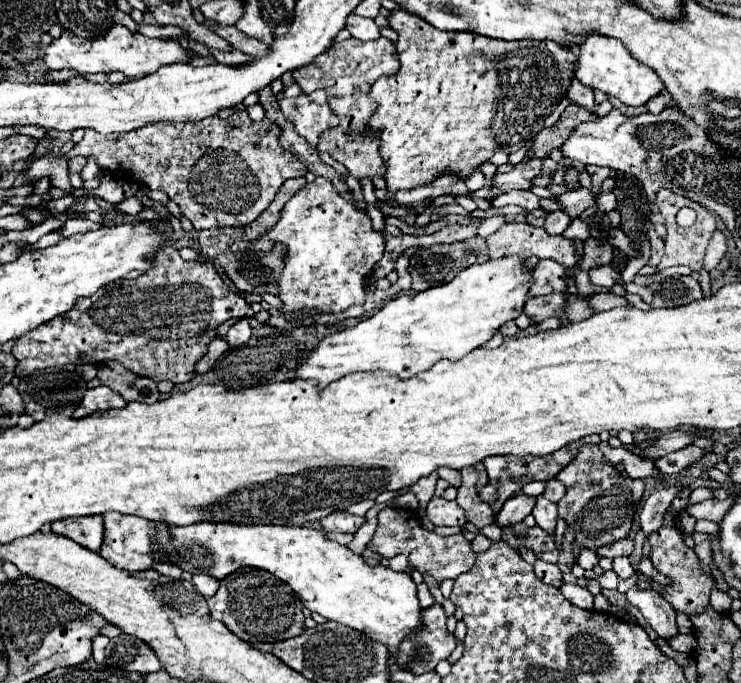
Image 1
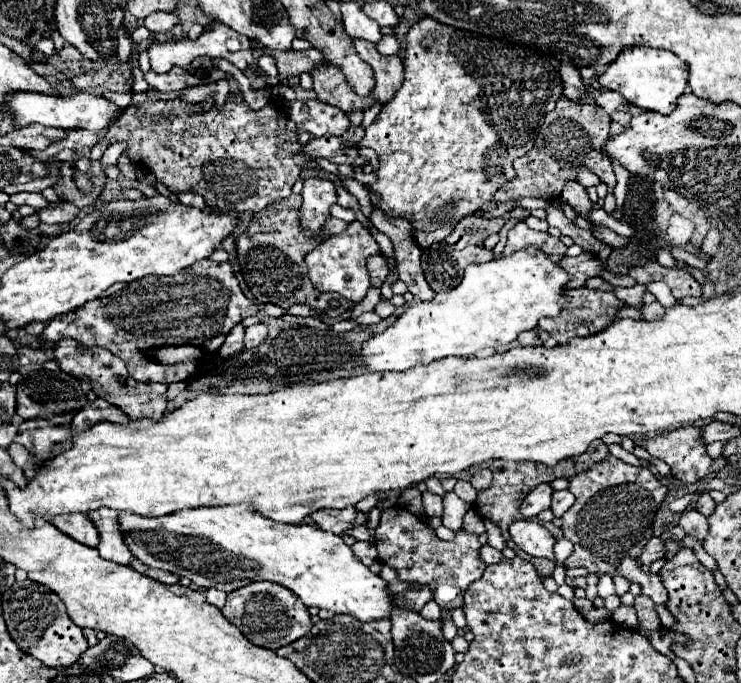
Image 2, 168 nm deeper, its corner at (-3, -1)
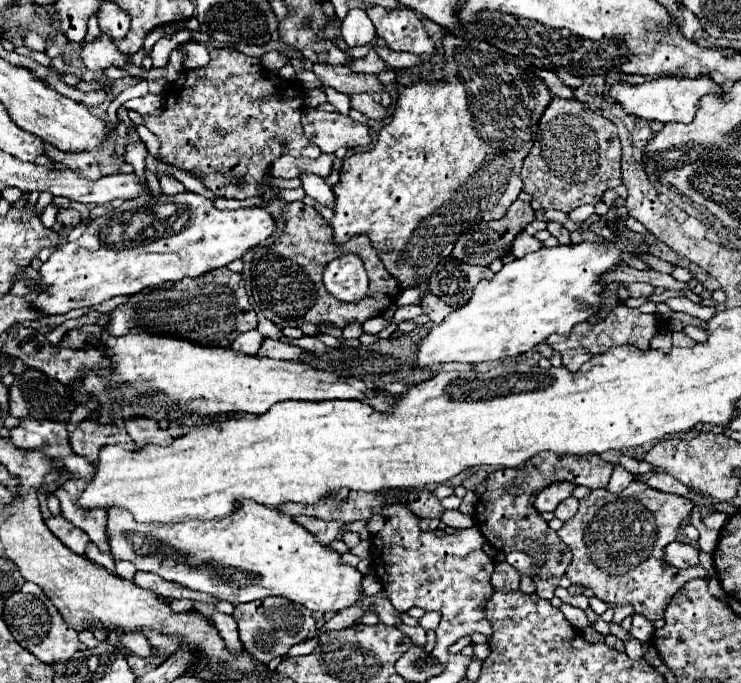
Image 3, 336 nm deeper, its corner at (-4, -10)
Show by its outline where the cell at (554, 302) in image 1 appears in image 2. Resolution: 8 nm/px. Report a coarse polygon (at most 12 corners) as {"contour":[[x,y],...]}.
{"contour":[[567,290],[557,318],[543,318],[559,344],[593,336],[627,306],[613,292]]}

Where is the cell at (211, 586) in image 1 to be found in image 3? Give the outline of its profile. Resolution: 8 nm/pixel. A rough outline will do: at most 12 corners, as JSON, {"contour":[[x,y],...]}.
{"contour":[[220,611],[212,613],[214,625],[226,645],[242,651],[236,621]]}

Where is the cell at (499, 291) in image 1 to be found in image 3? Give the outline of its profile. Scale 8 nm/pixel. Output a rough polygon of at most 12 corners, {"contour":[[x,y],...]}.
{"contour":[[614,243],[556,245],[482,279],[416,369],[514,357],[600,303]]}

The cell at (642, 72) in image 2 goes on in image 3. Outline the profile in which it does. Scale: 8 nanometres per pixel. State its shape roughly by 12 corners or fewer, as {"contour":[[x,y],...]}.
{"contour":[[706,75],[616,83],[608,95],[646,121],[694,119],[702,95],[722,89]]}

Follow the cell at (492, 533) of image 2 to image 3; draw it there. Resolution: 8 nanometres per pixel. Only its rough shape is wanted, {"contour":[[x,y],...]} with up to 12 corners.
{"contour":[[506,553],[504,561],[520,573],[536,575],[526,553]]}

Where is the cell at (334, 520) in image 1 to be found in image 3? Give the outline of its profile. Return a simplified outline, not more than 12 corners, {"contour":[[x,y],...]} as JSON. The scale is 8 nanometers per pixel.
{"contour":[[304,517],[294,521],[330,545],[344,527],[342,521]]}

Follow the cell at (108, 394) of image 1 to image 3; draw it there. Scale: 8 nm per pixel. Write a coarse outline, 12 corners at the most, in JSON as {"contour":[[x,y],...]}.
{"contour":[[82,421],[70,433],[72,449],[90,463],[98,447],[120,445],[134,449],[134,441],[114,423],[96,427]]}

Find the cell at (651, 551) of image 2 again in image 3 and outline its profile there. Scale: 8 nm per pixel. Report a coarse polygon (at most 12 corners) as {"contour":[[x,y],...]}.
{"contour":[[670,543],[664,561],[676,569],[698,565],[694,545]]}

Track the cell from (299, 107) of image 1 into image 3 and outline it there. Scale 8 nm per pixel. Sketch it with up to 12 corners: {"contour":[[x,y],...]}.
{"contour":[[308,107],[304,135],[322,153],[366,147],[370,129],[338,111]]}

